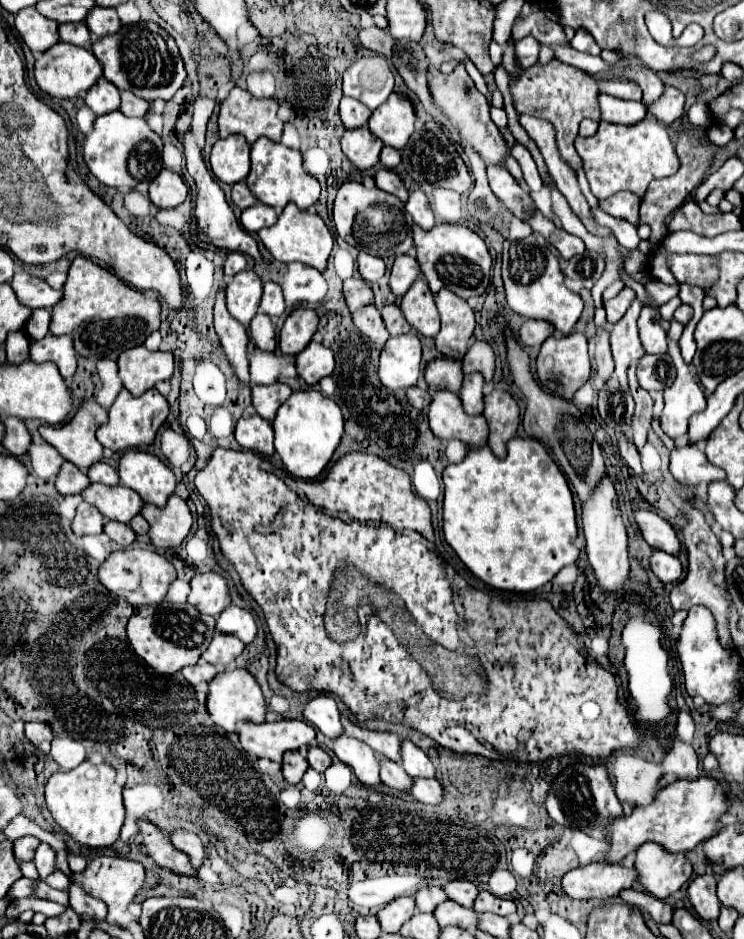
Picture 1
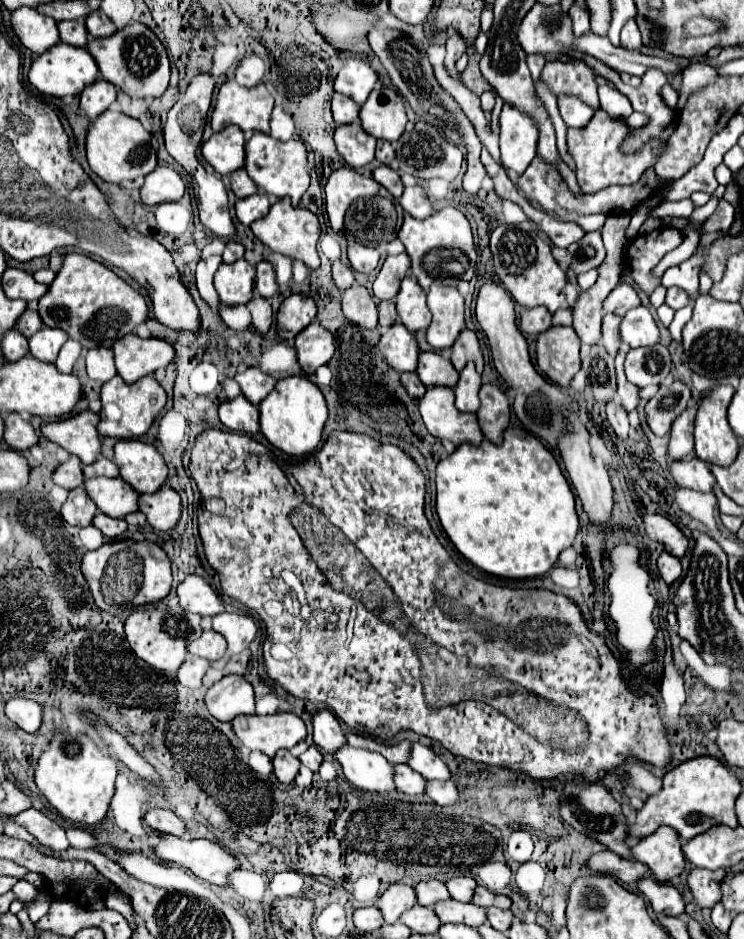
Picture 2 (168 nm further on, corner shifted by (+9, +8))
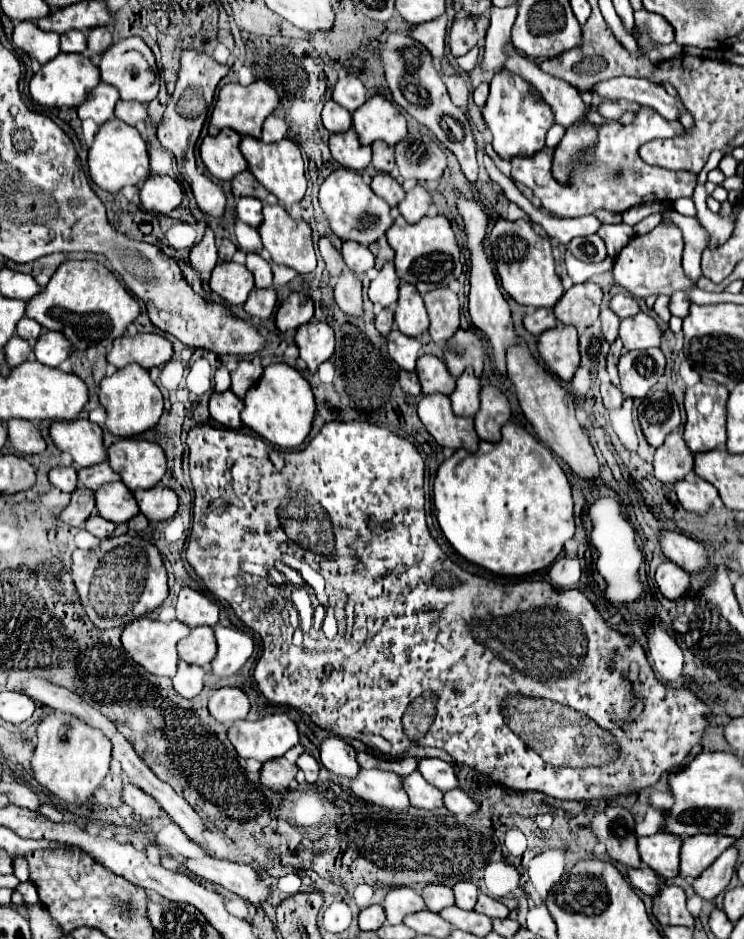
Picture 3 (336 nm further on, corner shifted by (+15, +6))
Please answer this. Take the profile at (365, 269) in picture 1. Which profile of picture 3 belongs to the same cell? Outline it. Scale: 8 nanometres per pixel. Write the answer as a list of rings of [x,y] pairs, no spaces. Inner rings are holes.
[[[343,242],[343,258],[355,274],[363,274],[375,264],[371,250],[367,246],[361,246],[359,242]]]

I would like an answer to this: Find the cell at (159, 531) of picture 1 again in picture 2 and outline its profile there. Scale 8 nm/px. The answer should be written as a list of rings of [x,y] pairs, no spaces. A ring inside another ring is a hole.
[[[165,484],[155,494],[141,494],[139,510],[147,516],[147,522],[155,532],[169,532],[179,522],[181,498],[169,484]]]

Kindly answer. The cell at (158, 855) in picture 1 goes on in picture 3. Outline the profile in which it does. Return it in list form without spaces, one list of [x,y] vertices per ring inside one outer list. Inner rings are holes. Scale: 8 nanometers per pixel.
[[[207,856],[201,860],[187,860],[185,866],[195,876],[201,876],[209,882],[221,884],[223,888],[227,888],[227,890],[235,892],[237,896],[249,900],[253,906],[261,906],[271,894],[271,888],[261,884],[257,872],[245,864]]]

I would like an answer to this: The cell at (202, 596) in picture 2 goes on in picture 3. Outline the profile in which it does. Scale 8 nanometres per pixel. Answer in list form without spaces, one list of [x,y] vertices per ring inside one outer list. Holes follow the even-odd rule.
[[[185,586],[185,588],[179,592],[179,596],[177,596],[177,620],[183,622],[183,624],[187,624],[189,628],[203,626],[203,624],[215,626],[215,624],[219,622],[219,608],[217,608],[217,604],[213,604],[205,594],[201,594],[201,592],[197,592],[197,590]]]

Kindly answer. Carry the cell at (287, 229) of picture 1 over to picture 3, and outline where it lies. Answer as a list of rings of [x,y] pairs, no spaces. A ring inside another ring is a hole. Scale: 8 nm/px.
[[[279,204],[263,206],[263,224],[259,226],[259,234],[265,250],[271,254],[271,260],[275,264],[289,266],[299,274],[307,274],[315,270],[317,260],[315,260],[315,250],[311,242],[311,226],[305,220],[293,220]]]

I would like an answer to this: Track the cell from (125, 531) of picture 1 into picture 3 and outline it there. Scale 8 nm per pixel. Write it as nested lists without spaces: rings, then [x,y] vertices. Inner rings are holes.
[[[93,514],[93,516],[89,516],[89,520],[87,520],[87,530],[89,530],[93,536],[97,536],[97,538],[103,540],[103,538],[107,538],[107,536],[113,534],[115,524],[109,522],[109,520],[105,520],[105,518],[101,518],[99,514]]]

